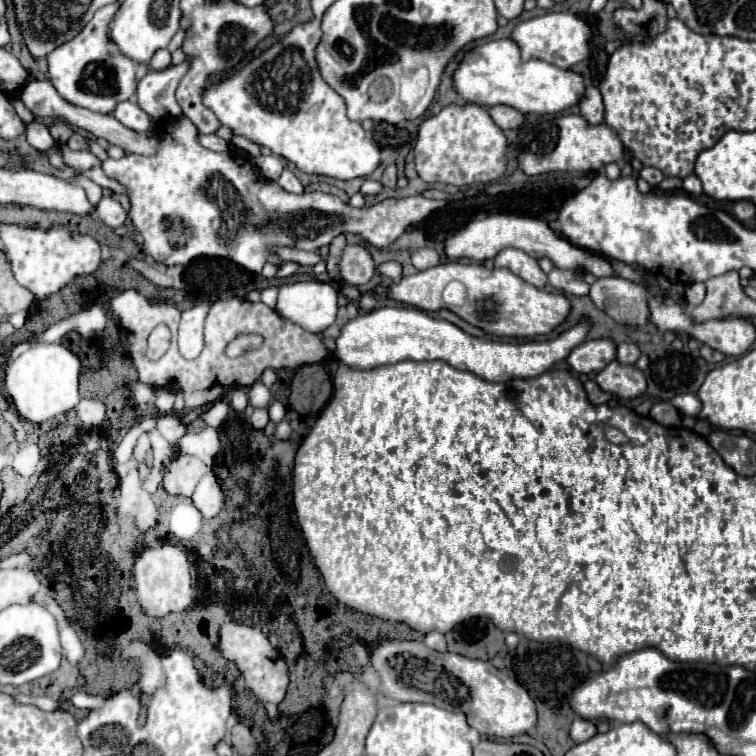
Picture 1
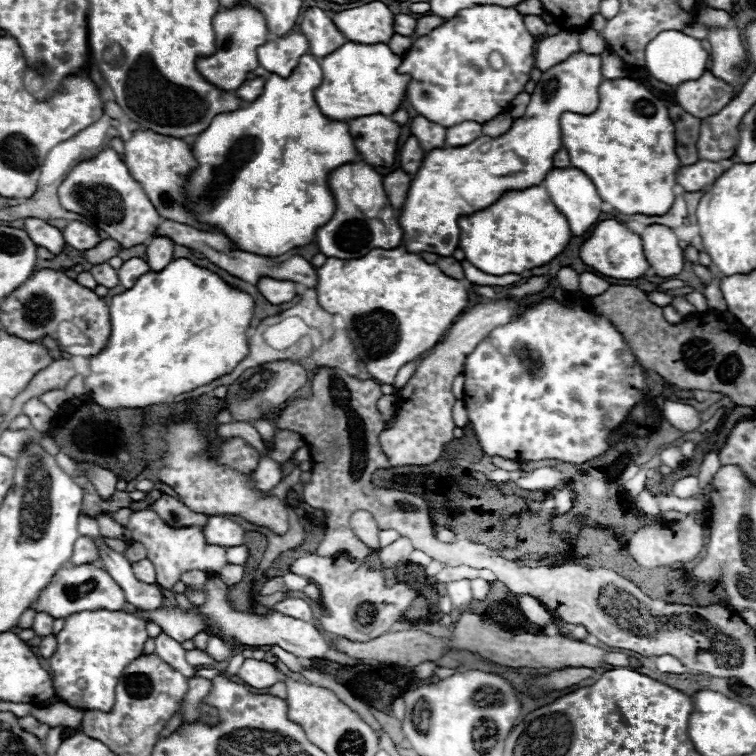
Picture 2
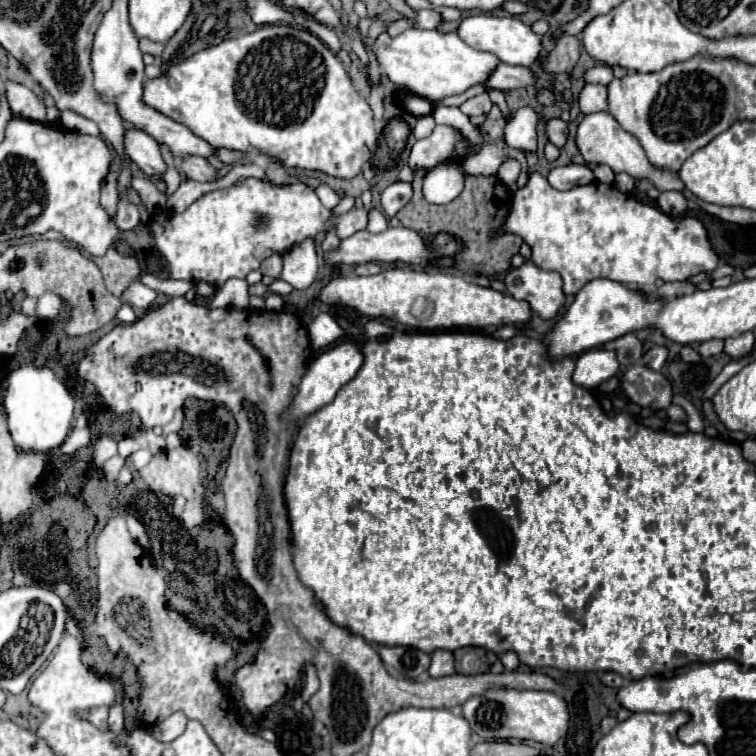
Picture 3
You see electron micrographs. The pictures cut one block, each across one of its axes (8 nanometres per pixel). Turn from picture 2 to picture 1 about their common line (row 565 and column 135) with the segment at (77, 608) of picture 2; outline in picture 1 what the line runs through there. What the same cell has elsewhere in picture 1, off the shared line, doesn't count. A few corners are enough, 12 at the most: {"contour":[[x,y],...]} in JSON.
{"contour":[[118,2],[48,54],[52,86],[110,114],[136,96],[136,62],[108,40]]}

